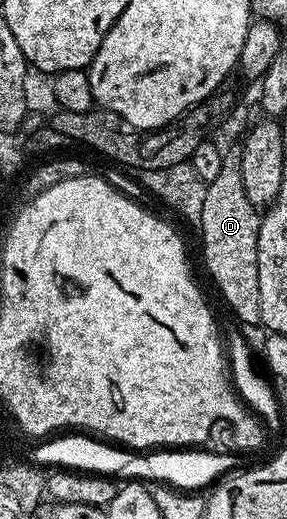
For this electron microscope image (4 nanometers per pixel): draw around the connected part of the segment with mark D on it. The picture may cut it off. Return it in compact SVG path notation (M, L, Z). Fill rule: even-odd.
M228 151L221 162L217 178L209 182L197 225L203 239L203 264L219 287L225 303L243 324L259 324L261 318L261 290L257 278L257 238L259 237L260 209L249 202L245 194L245 178L241 178L239 152Z

